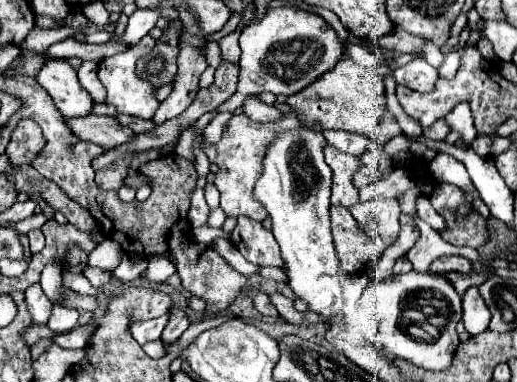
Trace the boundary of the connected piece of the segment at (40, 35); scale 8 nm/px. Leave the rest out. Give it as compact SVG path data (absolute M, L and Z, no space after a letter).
M35 26L27 38L21 42L21 50L29 50L29 52L45 52L51 44L55 42L61 42L65 38L73 38L77 34L83 34L83 28L71 28L71 26L65 26L65 28L59 28L59 30L43 30L39 26Z

